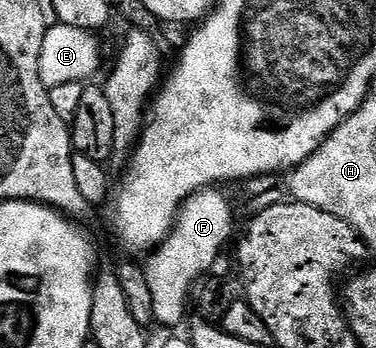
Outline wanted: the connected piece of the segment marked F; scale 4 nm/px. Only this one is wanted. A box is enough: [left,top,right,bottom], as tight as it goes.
[145,190,234,327]

